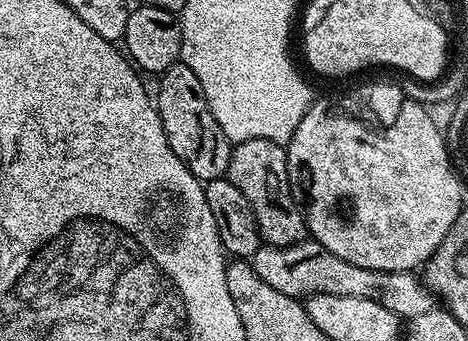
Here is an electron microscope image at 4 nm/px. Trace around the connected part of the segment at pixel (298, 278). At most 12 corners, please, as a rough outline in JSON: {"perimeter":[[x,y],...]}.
{"perimeter":[[307,238],[248,263],[295,298],[372,298],[403,321],[434,293],[414,272],[368,270]]}

